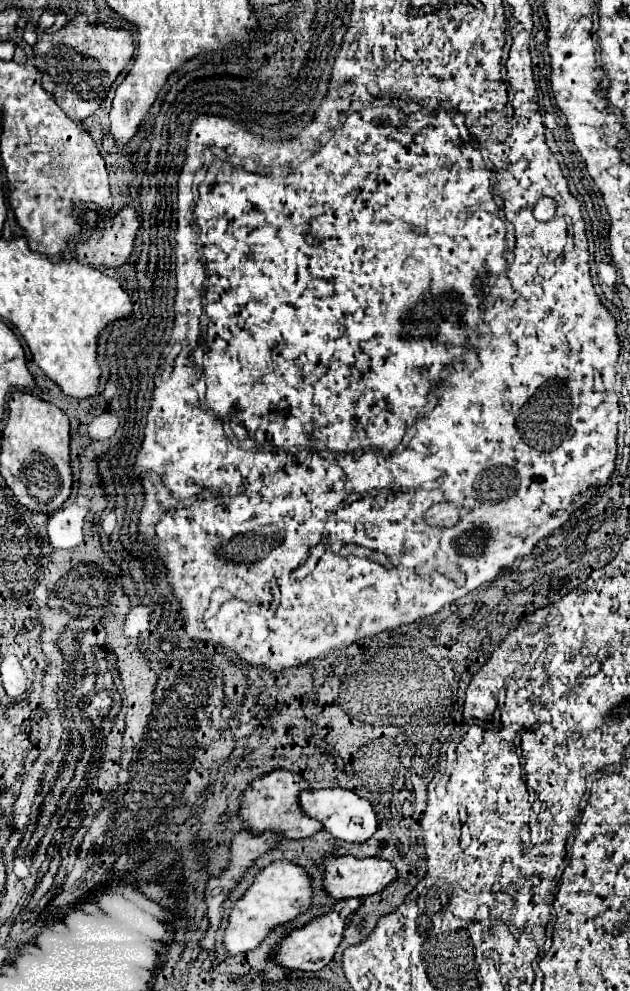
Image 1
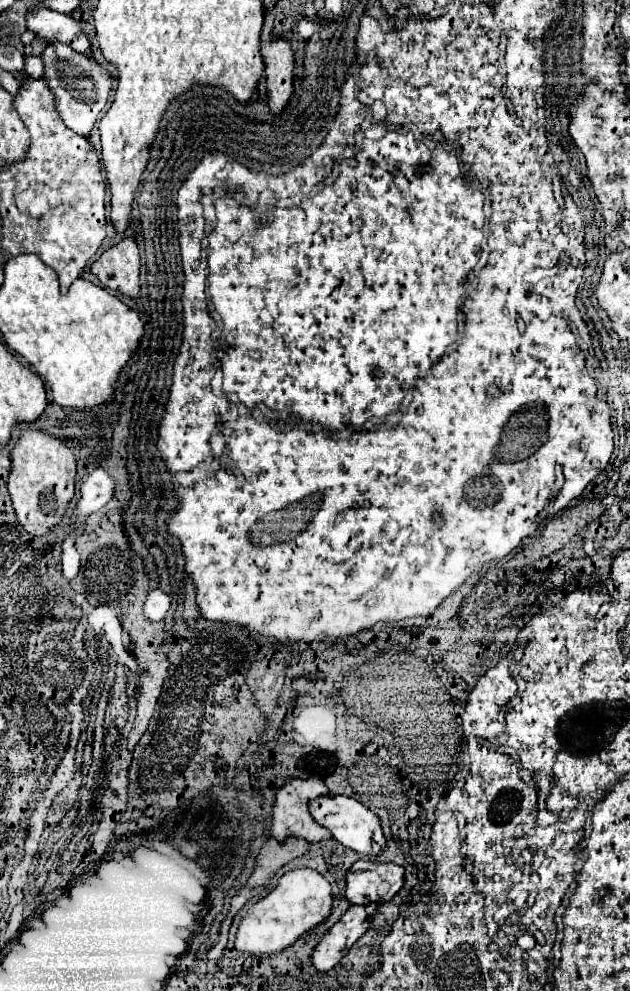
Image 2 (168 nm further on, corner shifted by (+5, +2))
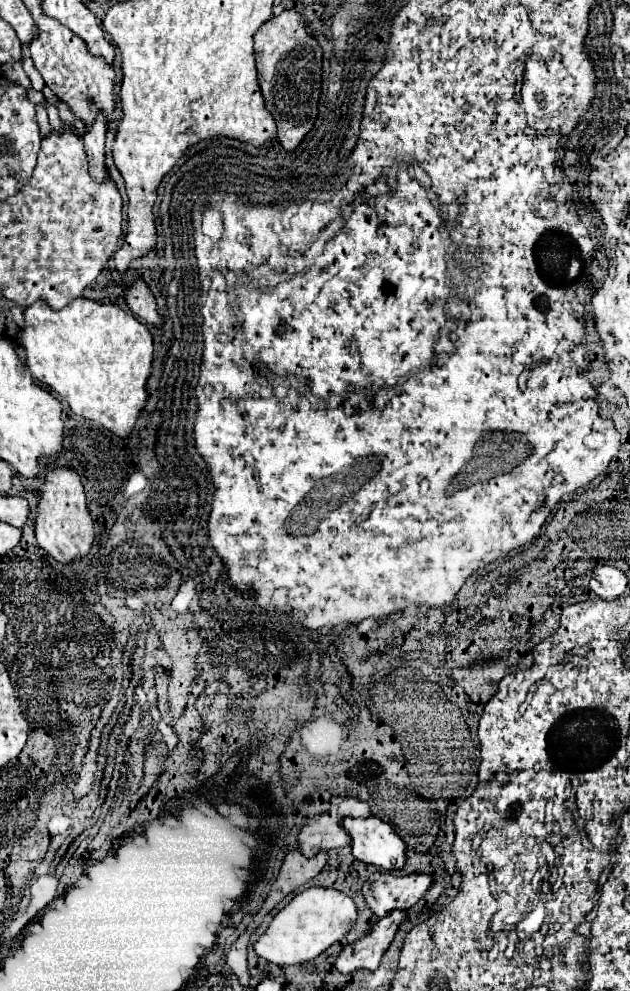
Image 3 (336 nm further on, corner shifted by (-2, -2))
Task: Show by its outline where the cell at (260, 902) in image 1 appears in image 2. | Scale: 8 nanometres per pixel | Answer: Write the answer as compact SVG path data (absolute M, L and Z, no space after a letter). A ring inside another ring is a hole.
M295 868L295 870L289 870L285 872L277 886L265 896L265 898L259 898L249 910L247 914L243 916L243 920L239 922L239 928L237 928L237 934L235 934L235 950L237 952L247 952L247 954L275 954L287 946L291 946L301 934L305 934L307 930L311 930L313 926L317 926L319 922L323 922L329 912L331 912L331 886L329 882L315 870L311 868Z

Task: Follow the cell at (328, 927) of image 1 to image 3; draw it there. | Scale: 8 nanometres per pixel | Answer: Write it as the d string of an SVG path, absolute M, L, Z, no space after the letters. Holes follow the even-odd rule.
M394 910L386 918L380 918L378 924L374 924L374 930L366 934L362 940L348 944L342 954L336 960L336 968L342 974L356 972L356 970L376 970L380 966L380 960L388 946L394 940L394 934L398 932L398 926L408 918L406 912Z

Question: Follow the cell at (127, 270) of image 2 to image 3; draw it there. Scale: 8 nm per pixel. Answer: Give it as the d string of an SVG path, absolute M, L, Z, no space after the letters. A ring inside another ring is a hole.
M138 280L138 282L134 282L130 286L130 290L126 294L126 302L128 302L128 308L136 316L140 316L144 322L148 322L148 324L152 324L156 328L162 326L162 318L160 318L160 314L156 310L154 294L150 292L150 288L142 280Z

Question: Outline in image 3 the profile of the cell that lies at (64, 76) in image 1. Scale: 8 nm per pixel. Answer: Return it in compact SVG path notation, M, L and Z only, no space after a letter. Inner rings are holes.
M98 118L90 130L86 130L84 146L88 154L88 170L96 182L104 182L108 172L104 164L104 142L106 142L106 122Z

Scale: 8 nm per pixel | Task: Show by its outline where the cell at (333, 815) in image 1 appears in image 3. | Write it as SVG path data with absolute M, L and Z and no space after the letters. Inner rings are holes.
M376 816L344 818L342 826L352 838L354 858L382 870L402 870L406 866L406 844L390 824Z

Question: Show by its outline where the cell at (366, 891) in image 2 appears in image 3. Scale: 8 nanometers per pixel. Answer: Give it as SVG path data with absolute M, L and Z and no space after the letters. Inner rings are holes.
M374 872L370 880L364 884L362 892L372 912L378 918L382 918L392 910L410 910L424 898L430 886L432 886L430 874L392 876Z

